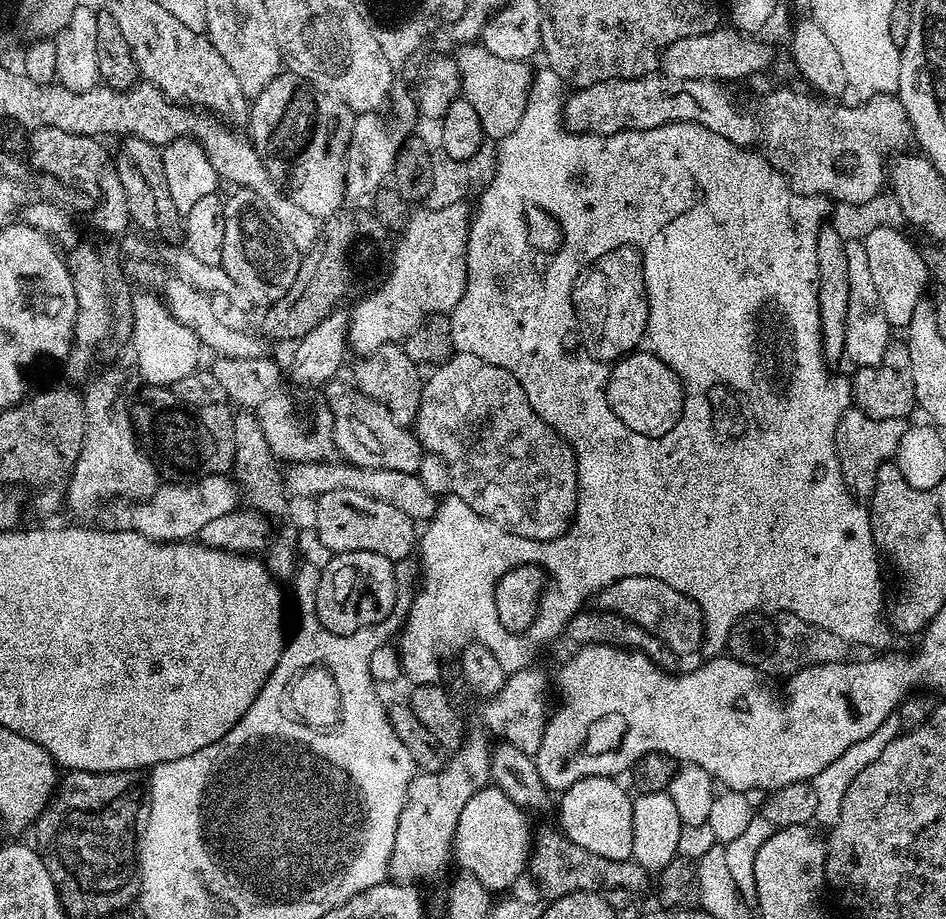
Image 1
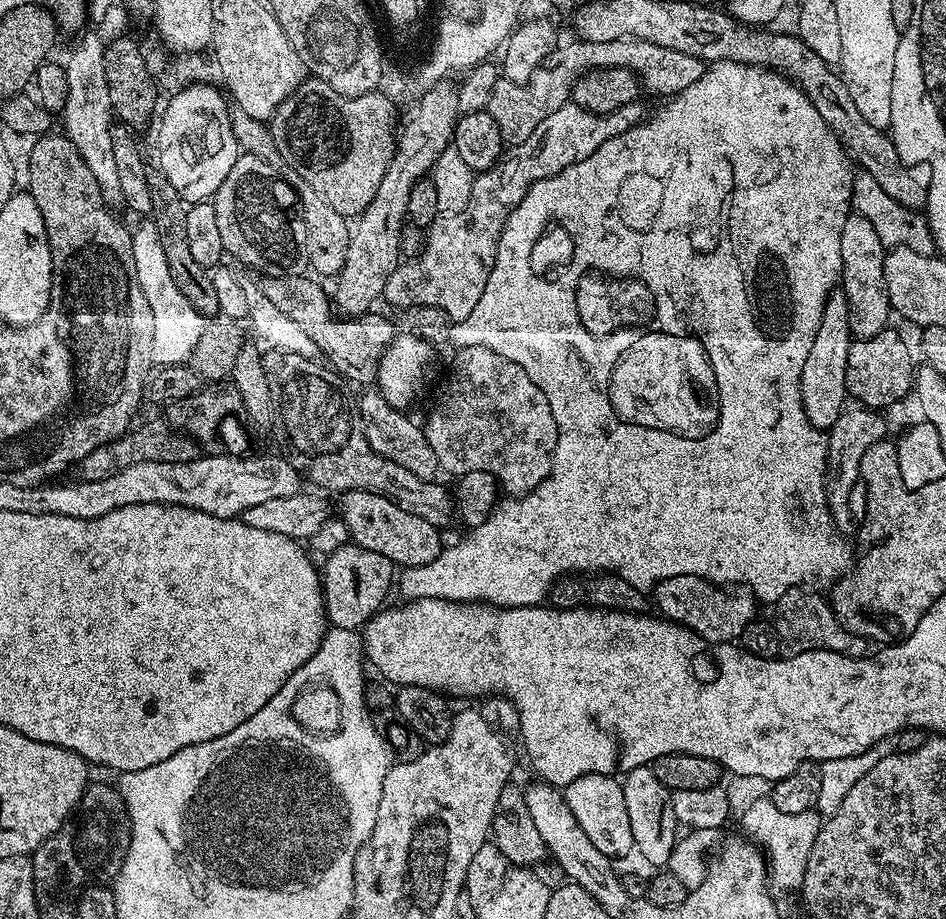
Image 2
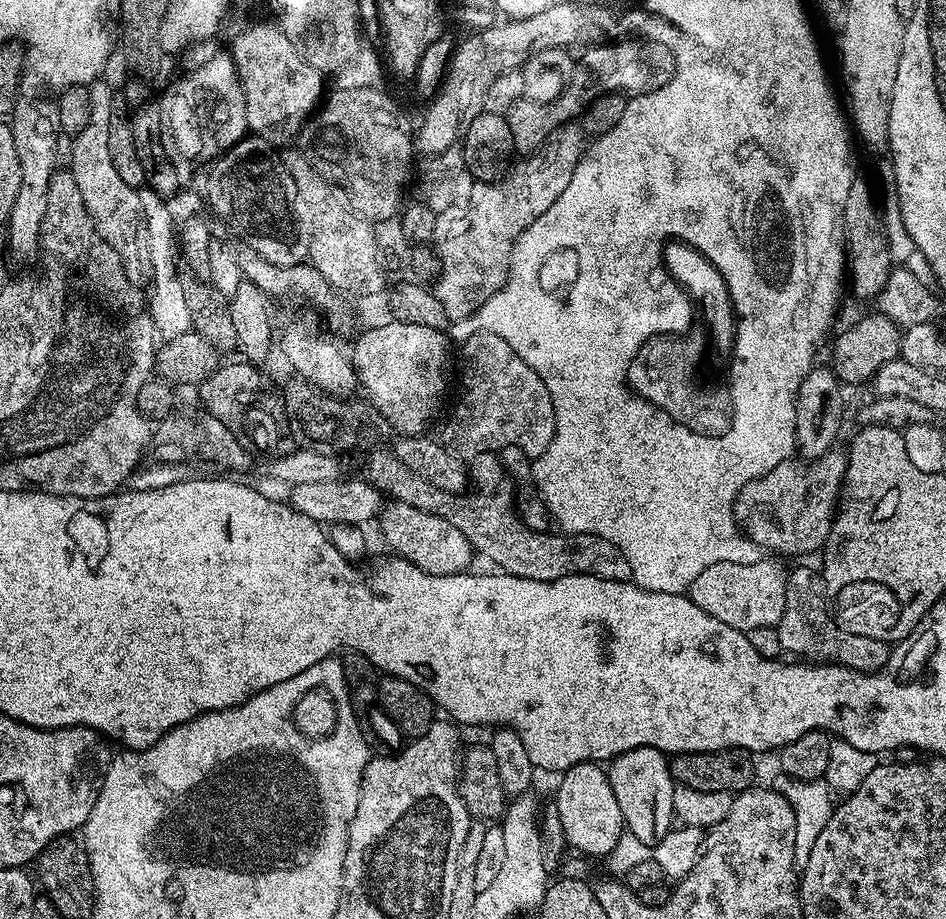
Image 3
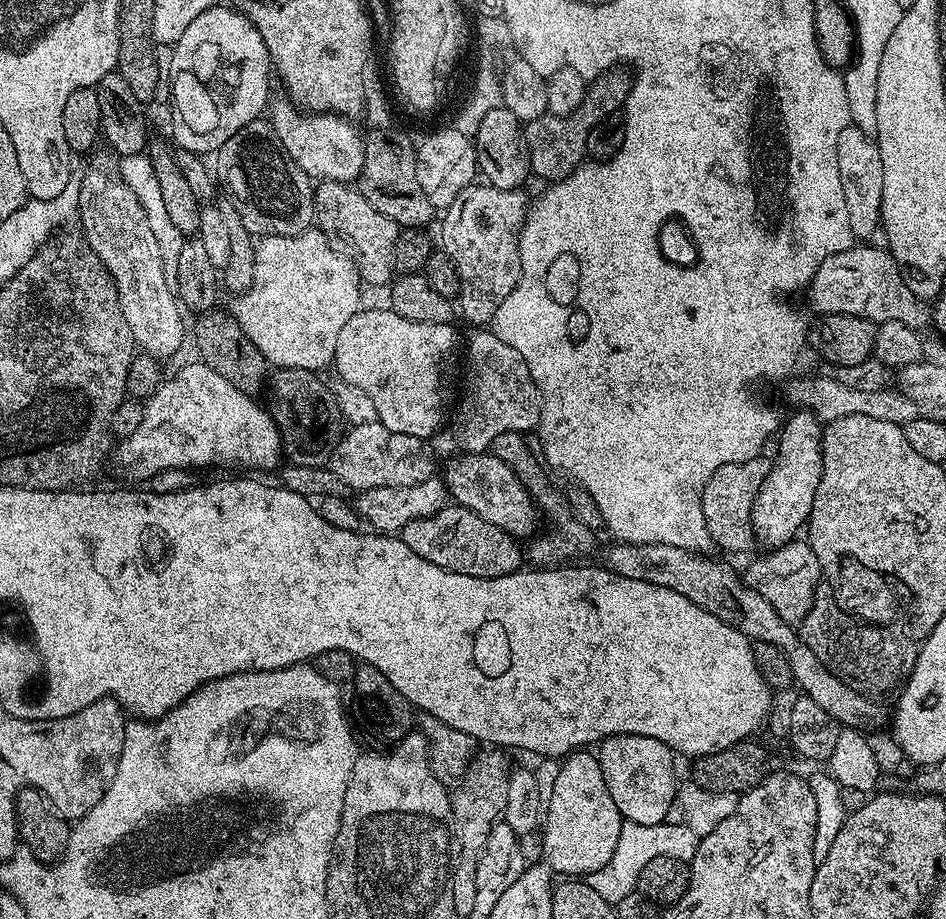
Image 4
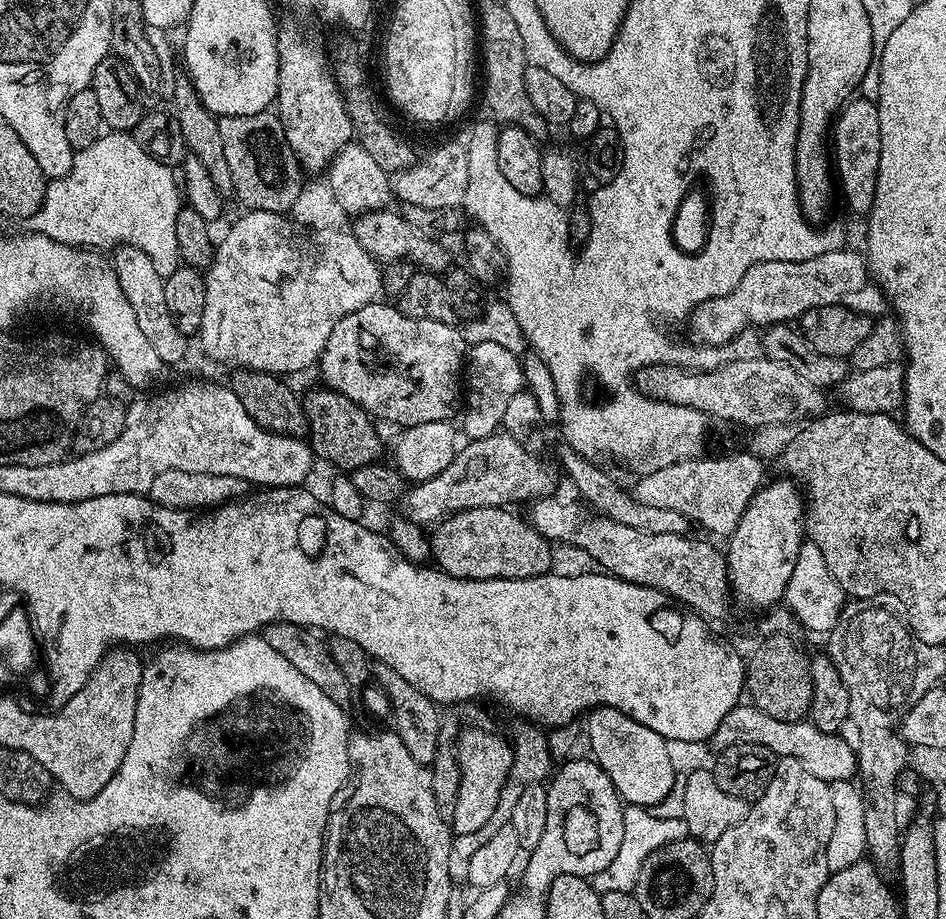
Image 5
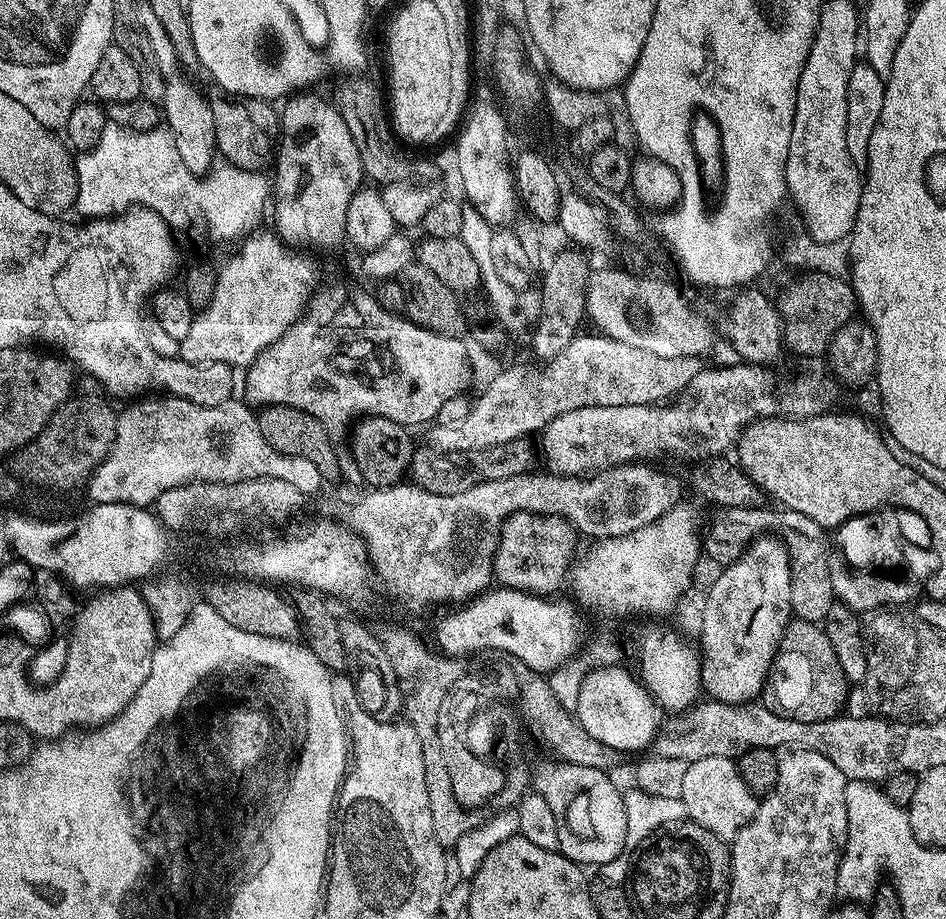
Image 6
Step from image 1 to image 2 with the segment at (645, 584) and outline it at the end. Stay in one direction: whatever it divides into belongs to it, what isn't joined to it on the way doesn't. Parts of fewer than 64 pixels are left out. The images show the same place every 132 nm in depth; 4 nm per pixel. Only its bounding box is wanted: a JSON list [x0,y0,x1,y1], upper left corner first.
[654,574,758,645]

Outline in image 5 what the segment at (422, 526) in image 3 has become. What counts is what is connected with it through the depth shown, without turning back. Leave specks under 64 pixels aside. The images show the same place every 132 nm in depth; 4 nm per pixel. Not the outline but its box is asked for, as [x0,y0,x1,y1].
[430,507,553,580]

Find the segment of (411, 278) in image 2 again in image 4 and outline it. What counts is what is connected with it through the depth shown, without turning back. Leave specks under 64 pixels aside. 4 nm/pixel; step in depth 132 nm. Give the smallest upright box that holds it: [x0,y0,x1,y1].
[439,182,530,326]

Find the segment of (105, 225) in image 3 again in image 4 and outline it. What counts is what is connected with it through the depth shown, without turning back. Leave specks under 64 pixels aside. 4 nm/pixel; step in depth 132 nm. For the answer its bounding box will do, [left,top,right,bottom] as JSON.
[78,156,184,358]

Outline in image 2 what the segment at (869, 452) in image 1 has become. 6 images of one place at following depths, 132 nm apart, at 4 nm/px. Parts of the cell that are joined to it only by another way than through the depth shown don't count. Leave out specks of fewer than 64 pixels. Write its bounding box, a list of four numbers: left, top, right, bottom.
[827,406,889,530]

